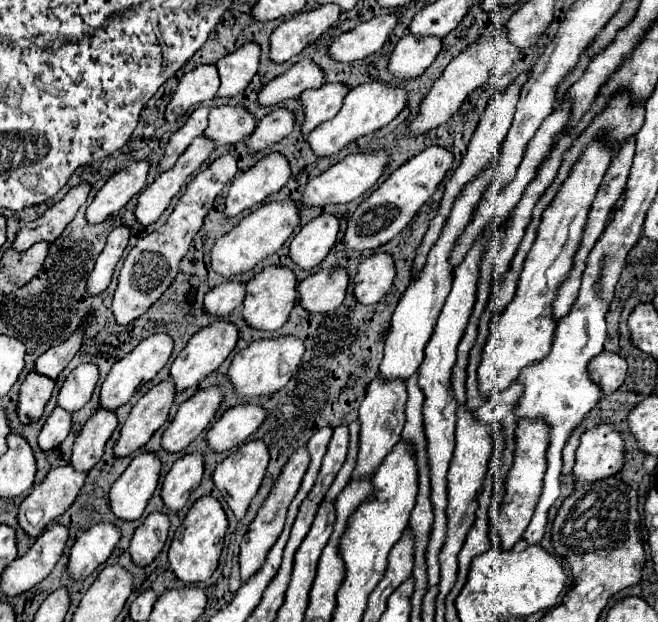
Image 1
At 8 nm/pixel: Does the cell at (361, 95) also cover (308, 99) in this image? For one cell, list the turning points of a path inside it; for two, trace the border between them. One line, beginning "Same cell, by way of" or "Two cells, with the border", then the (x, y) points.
Two cells, with the border (307, 139), (308, 134), (315, 130), (322, 122), (326, 122), (326, 120), (336, 116), (349, 90)

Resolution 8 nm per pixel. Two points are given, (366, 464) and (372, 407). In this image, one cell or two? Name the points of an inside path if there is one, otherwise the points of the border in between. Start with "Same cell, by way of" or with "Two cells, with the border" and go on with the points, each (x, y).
Same cell, by way of (377, 447), (371, 434)

